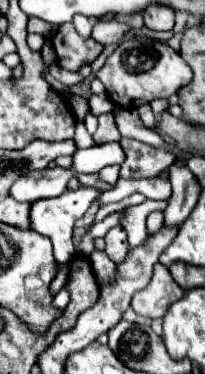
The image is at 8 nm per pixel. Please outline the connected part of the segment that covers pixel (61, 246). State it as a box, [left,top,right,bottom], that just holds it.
[30,187,98,263]

